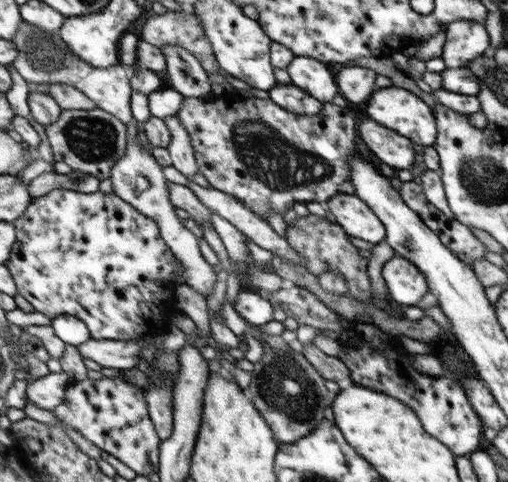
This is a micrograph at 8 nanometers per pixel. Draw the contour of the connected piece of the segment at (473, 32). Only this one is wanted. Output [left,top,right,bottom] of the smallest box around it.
[442,19,490,68]

